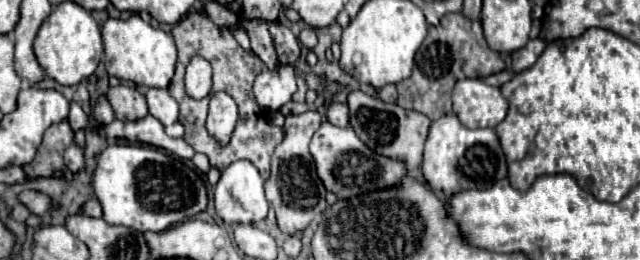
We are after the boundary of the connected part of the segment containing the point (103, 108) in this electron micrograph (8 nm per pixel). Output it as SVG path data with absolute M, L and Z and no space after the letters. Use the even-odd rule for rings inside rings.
M100 96L100 98L98 98L92 114L94 114L94 118L96 118L98 122L112 122L112 120L114 120L114 110L110 108L110 102L108 102L106 96Z

